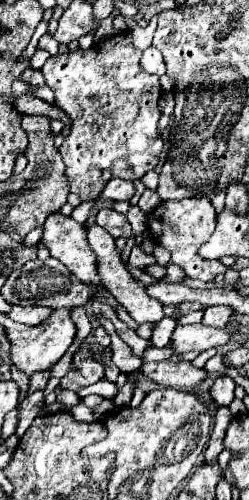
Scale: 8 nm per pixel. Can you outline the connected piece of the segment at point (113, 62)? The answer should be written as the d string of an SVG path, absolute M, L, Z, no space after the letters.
M128 31L112 35L112 39L92 45L86 51L78 49L74 53L50 57L40 71L46 79L46 85L56 95L54 103L72 119L70 133L58 147L62 161L66 165L64 173L72 193L76 193L80 199L96 199L108 179L120 177L126 181L136 181L146 171L156 167L162 151L162 139L156 129L160 119L158 99L162 95L162 89L156 75L144 73L140 69L140 51L134 49Z

